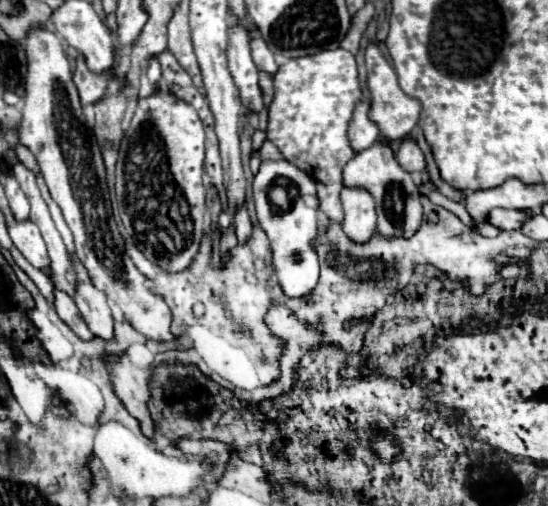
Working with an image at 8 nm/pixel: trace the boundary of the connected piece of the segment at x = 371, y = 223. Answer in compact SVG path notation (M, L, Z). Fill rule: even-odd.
M344 187L342 205L344 233L352 241L368 241L368 237L376 231L376 203L372 193L364 187Z

